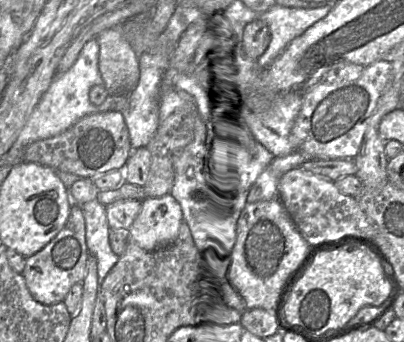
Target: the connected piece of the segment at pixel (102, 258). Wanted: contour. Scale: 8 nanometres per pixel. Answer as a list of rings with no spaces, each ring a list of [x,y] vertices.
[[[97,198],[79,205],[85,218],[86,243],[88,252],[97,260],[98,281],[102,283],[109,271],[118,262],[109,243],[109,224],[106,206]]]

